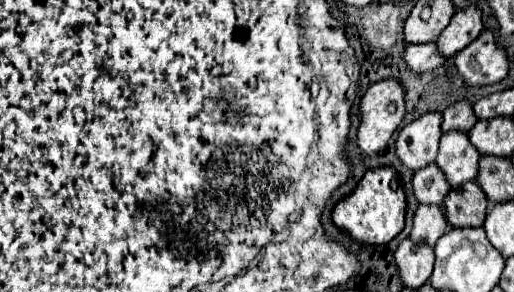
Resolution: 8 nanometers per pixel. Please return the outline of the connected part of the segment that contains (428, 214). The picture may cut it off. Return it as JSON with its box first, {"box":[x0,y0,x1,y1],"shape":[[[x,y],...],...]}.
{"box":[411,205,449,247],"shape":[[[419,205],[413,219],[411,239],[415,239],[415,243],[429,243],[433,247],[447,227],[449,223],[445,219],[443,205]]]}

